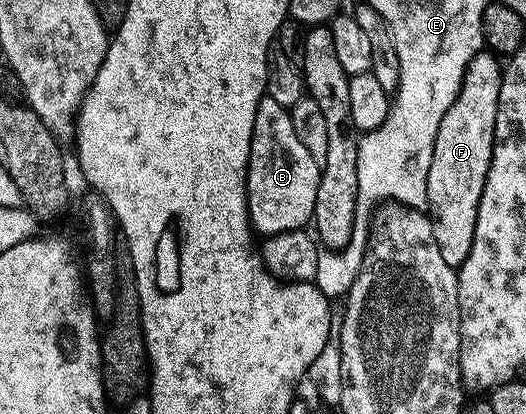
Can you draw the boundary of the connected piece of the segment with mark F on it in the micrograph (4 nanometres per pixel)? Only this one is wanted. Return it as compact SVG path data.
M484 49L469 61L465 77L453 105L441 117L433 145L433 161L429 161L427 206L433 233L441 249L445 265L459 268L473 249L473 233L477 225L477 209L495 144L497 105L501 93L504 68L490 50Z

